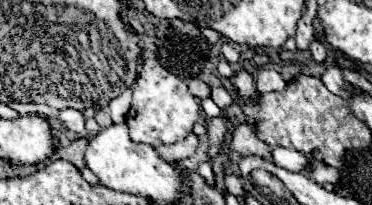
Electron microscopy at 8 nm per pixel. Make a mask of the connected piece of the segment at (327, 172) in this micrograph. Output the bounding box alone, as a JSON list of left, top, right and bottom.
[309,162,341,184]

